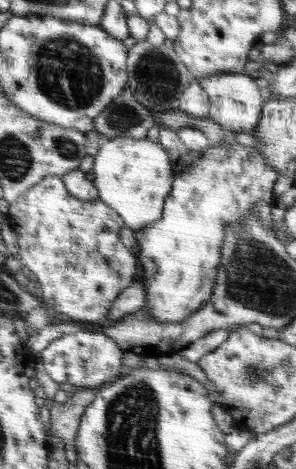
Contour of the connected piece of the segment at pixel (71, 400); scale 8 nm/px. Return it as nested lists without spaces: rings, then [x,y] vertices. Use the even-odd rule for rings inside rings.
[[[81,388],[69,394],[64,404],[50,405],[50,427],[45,432],[53,437],[60,437],[64,443],[75,439],[84,409],[94,401],[97,389]]]

